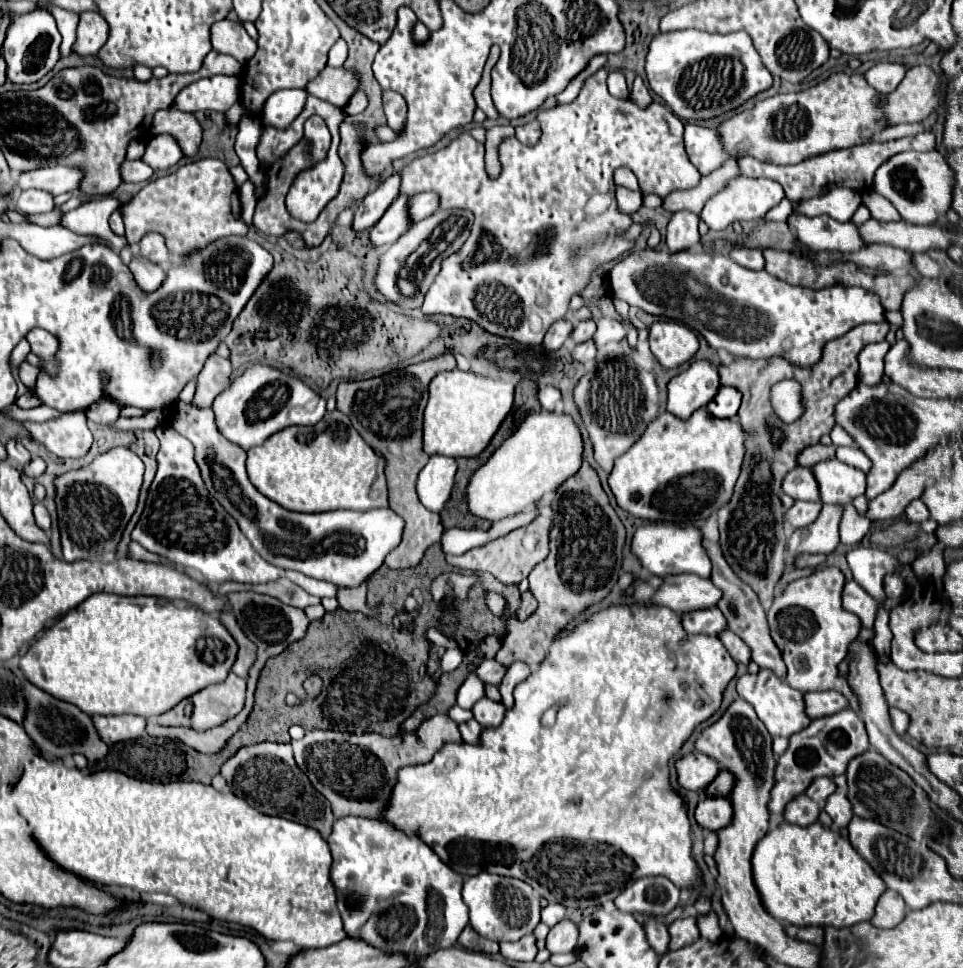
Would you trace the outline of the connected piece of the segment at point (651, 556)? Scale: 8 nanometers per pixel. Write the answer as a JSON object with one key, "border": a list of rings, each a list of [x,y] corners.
{"border":[[[646,524],[640,526],[632,536],[632,554],[640,560],[642,568],[646,568],[654,576],[668,574],[698,574],[700,578],[710,578],[710,556],[702,546],[702,530],[698,526],[666,526],[666,524]]]}

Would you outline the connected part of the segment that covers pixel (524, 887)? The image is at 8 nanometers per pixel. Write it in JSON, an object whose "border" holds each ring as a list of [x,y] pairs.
{"border":[[[480,872],[476,876],[466,878],[462,898],[470,908],[472,928],[488,940],[516,942],[522,936],[534,932],[534,928],[540,922],[540,896],[534,894],[534,890],[526,882],[516,878],[504,878]]]}

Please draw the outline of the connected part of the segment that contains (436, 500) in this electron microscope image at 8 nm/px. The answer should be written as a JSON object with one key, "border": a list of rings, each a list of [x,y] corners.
{"border":[[[430,456],[416,480],[420,502],[434,512],[440,512],[450,498],[456,474],[456,460],[450,456]]]}

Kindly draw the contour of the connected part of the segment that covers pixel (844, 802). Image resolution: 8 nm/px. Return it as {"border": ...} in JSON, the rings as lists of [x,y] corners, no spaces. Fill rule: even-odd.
{"border":[[[836,789],[826,802],[826,812],[832,816],[834,824],[838,824],[840,828],[848,826],[848,822],[852,820],[852,806],[848,802],[847,790]]]}

